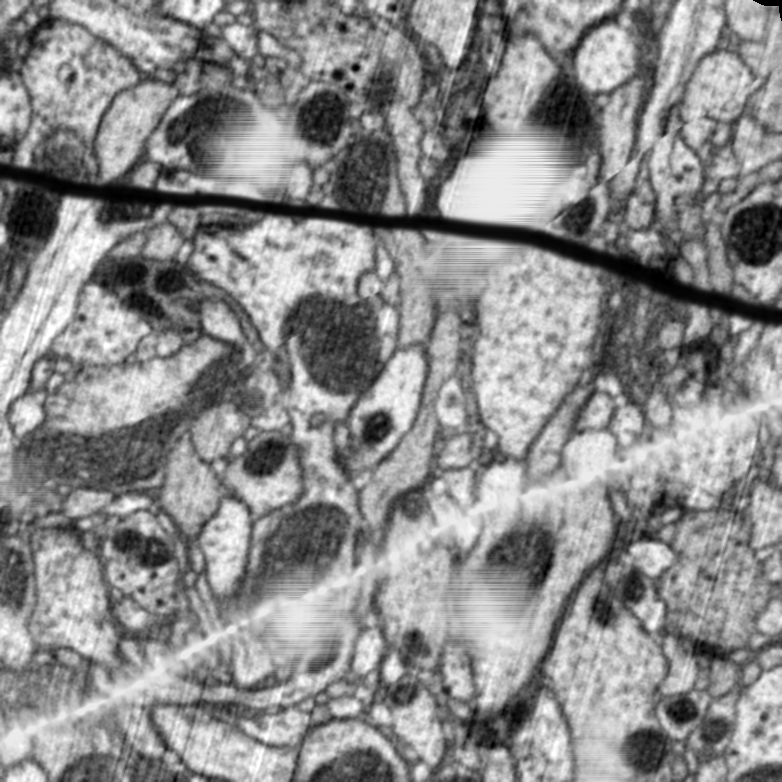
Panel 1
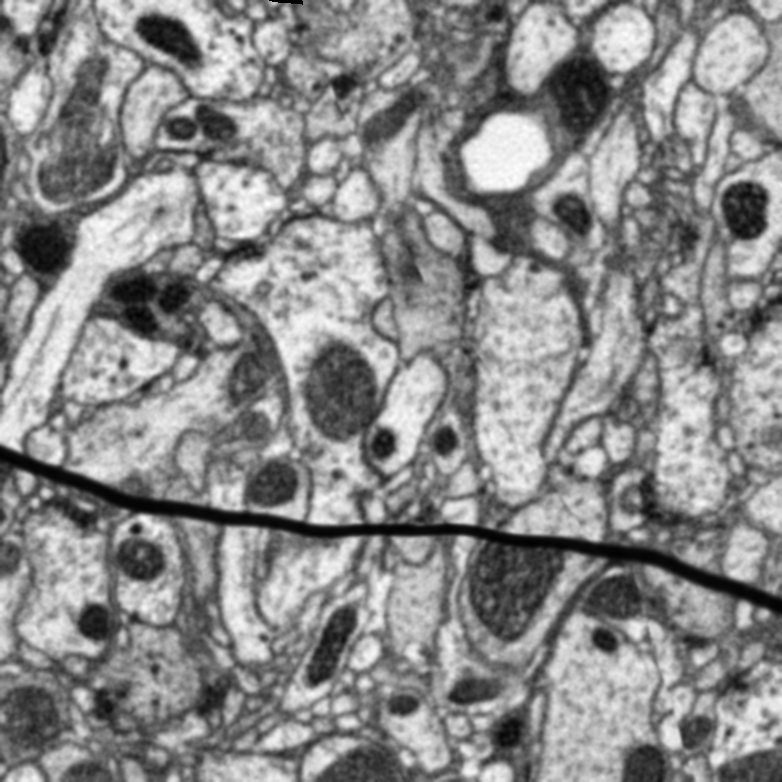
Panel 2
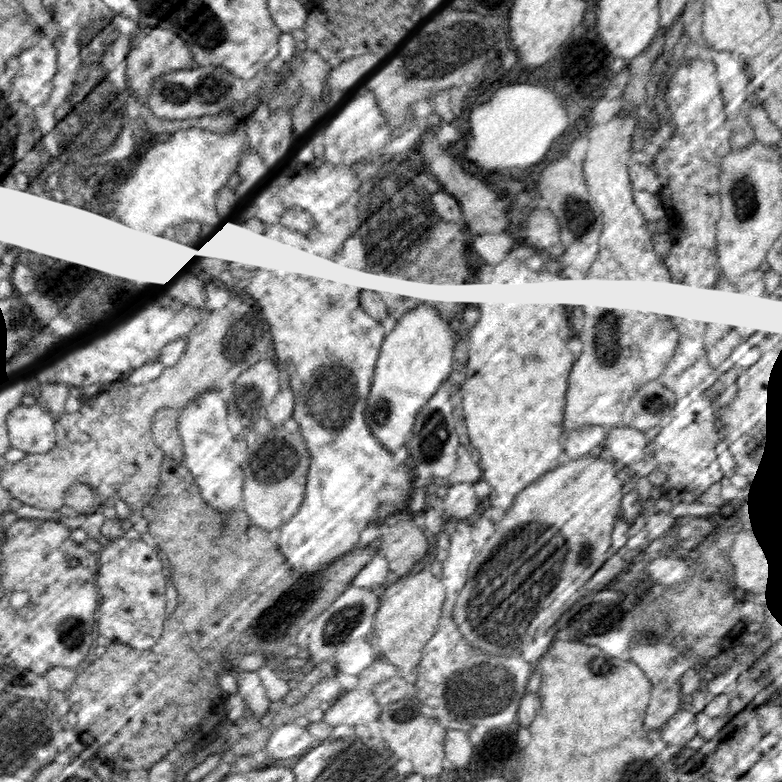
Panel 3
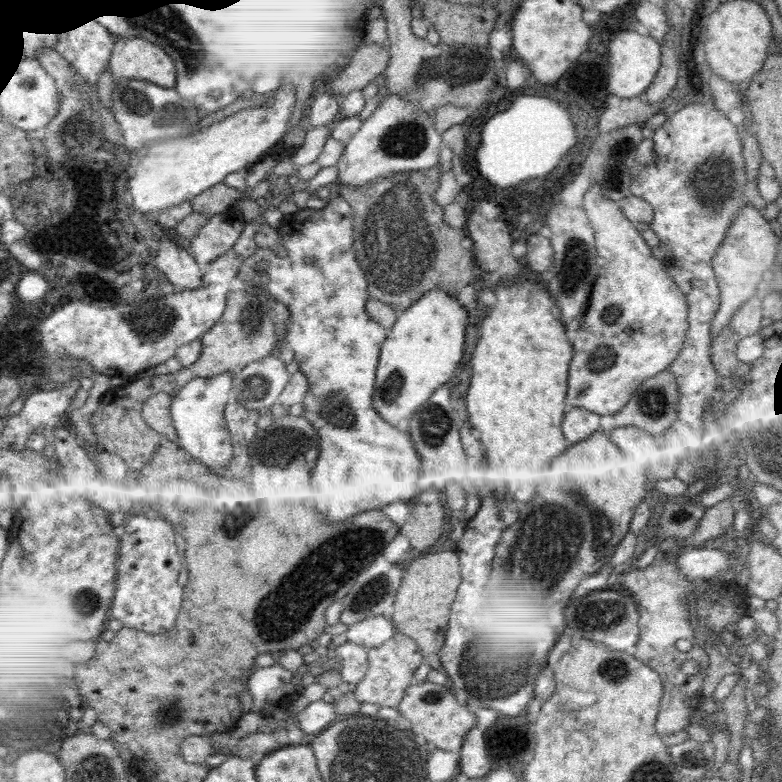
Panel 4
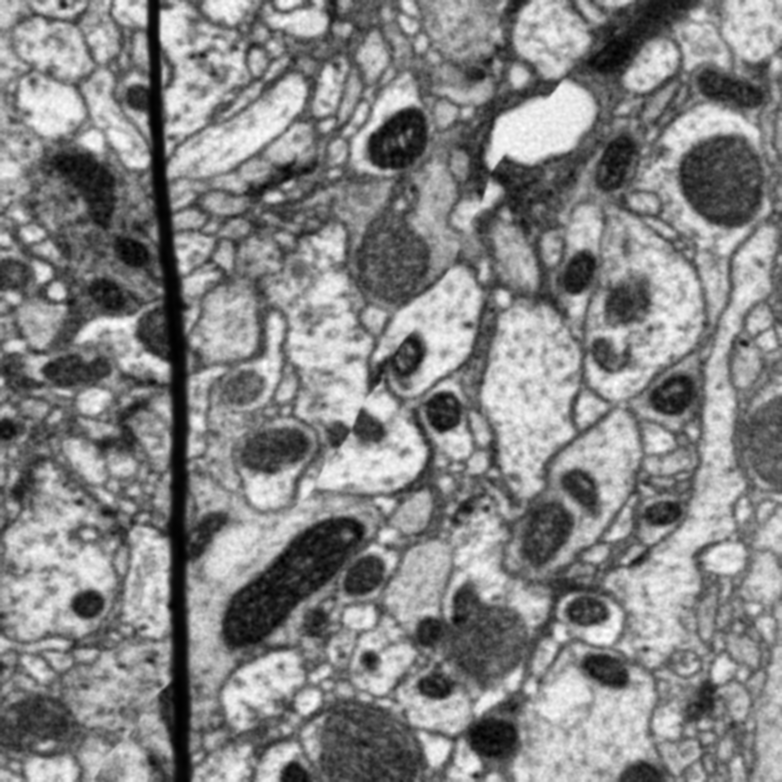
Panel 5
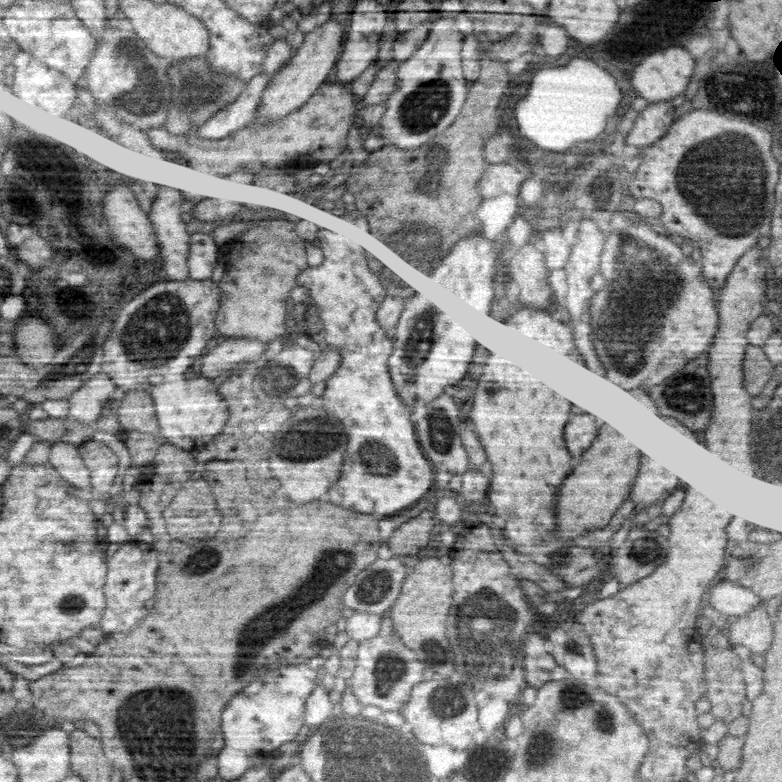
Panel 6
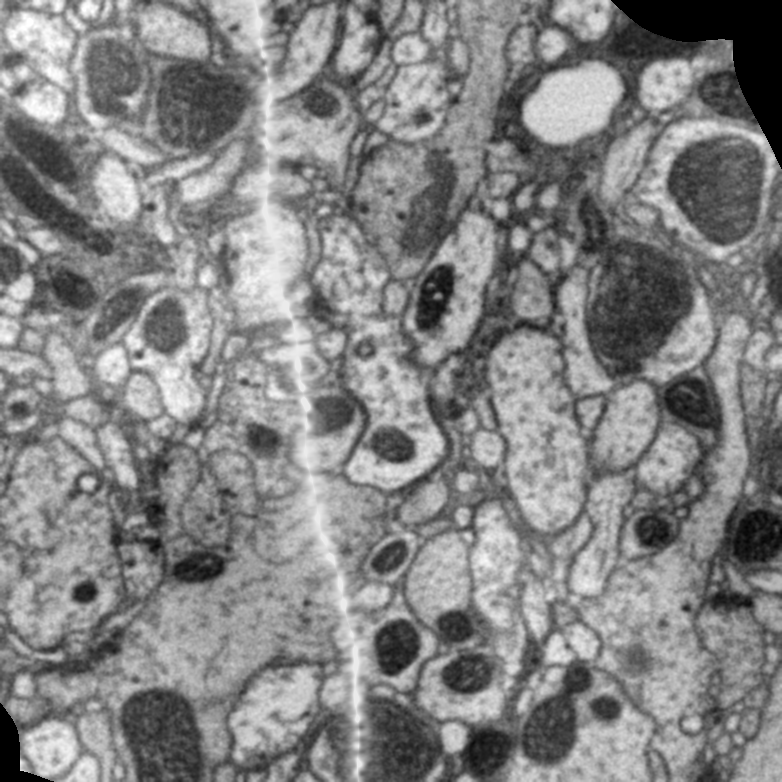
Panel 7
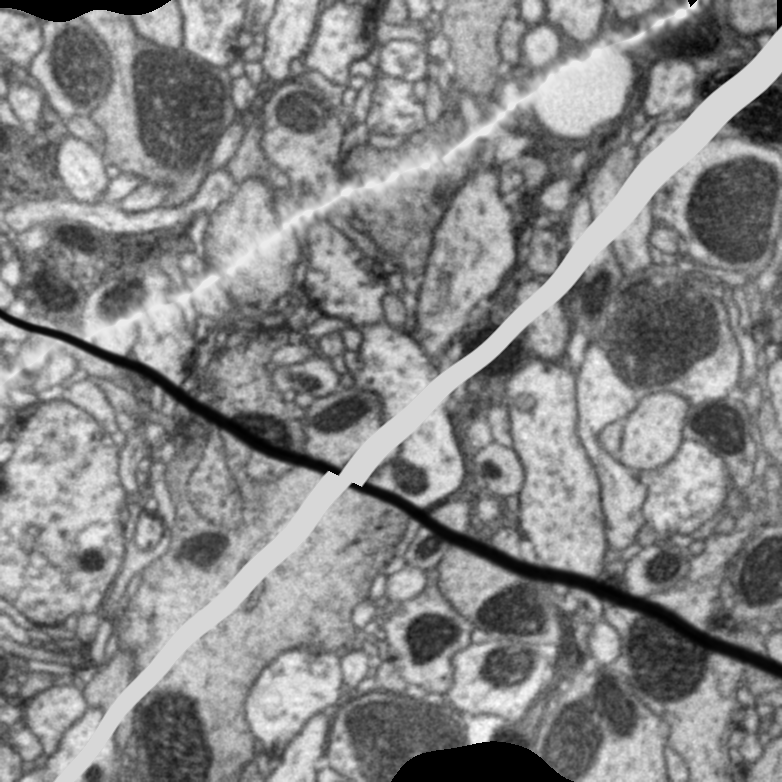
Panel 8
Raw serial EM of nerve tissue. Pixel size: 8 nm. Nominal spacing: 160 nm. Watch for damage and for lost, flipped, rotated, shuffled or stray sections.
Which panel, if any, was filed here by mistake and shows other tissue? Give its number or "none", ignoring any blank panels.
none

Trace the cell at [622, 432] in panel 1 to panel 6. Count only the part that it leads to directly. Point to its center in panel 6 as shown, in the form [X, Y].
[658, 476]

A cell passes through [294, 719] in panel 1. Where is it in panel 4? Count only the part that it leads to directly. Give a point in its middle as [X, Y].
[317, 717]

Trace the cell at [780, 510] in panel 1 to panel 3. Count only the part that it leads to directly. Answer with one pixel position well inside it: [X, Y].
[753, 565]

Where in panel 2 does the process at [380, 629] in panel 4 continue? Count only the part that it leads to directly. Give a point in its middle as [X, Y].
[368, 652]

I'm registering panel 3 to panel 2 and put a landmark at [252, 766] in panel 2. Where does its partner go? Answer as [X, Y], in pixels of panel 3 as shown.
[240, 780]

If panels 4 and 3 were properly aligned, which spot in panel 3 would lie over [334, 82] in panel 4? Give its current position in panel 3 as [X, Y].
[357, 67]

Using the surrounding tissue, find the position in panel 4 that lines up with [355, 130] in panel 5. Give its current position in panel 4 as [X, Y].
[362, 122]

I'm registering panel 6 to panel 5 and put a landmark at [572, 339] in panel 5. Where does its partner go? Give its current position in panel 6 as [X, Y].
[576, 336]

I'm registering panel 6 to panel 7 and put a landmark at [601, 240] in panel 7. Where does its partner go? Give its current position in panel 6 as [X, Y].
[607, 238]

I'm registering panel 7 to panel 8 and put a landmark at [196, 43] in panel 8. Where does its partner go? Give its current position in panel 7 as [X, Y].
[220, 46]

